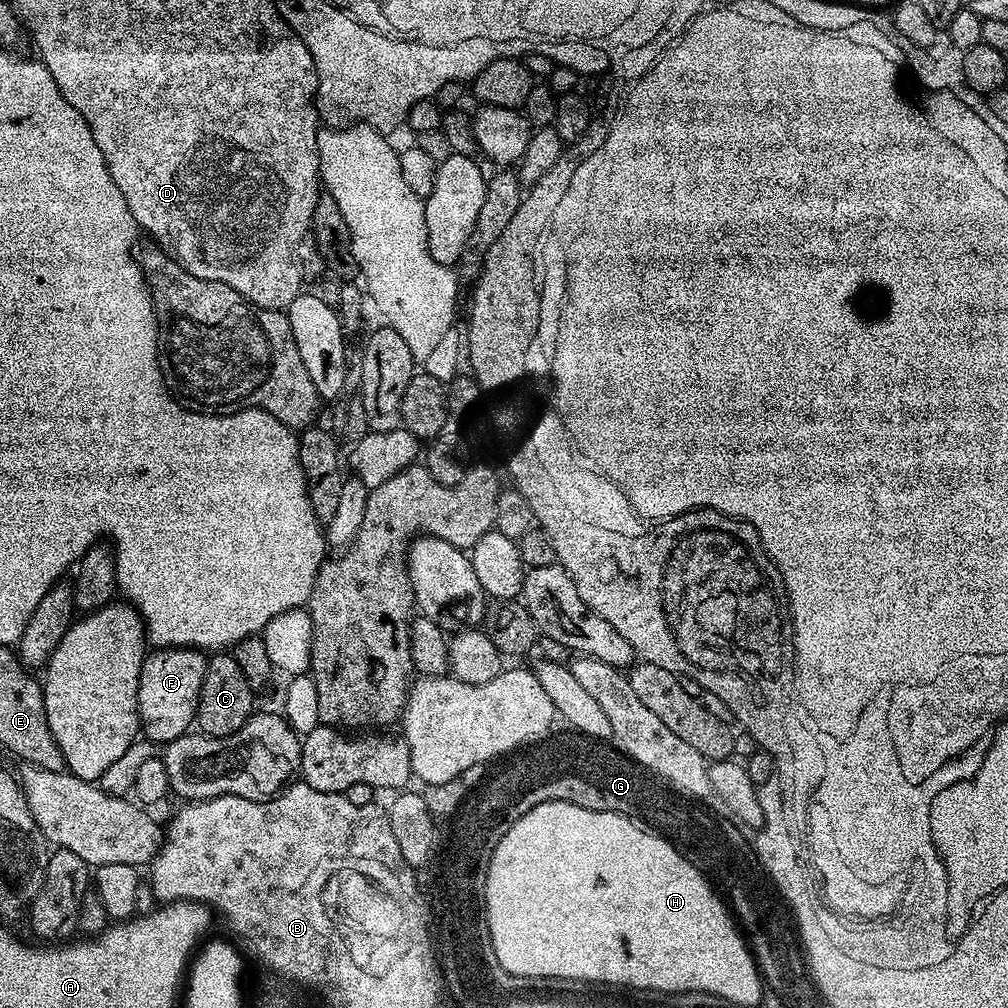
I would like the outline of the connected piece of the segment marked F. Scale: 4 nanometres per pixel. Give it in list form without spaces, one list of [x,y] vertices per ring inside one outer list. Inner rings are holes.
[[[161,648],[145,655],[138,690],[138,714],[140,732],[153,745],[169,744],[185,735],[191,729],[188,727],[193,727],[208,661],[209,657],[198,648]]]

